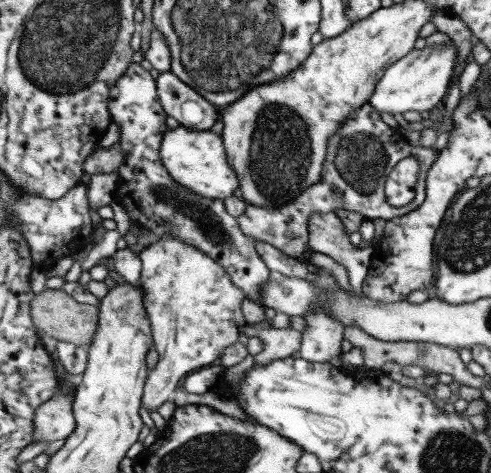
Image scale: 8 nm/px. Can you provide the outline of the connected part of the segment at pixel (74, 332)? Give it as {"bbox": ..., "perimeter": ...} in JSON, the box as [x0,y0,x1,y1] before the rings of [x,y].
{"bbox":[30,288,98,346],"perimeter":[[[44,288],[44,292],[36,294],[30,302],[30,317],[34,326],[40,328],[47,336],[62,342],[72,342],[76,346],[92,344],[96,326],[98,326],[98,305],[82,304],[72,298],[64,290]]]}

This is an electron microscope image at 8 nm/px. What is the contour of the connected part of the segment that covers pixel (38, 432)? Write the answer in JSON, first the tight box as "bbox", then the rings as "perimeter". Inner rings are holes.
{"bbox":[32,390,76,442],"perimeter":[[[61,390],[61,392],[56,392],[50,400],[40,404],[34,412],[34,438],[32,442],[36,441],[50,441],[67,439],[68,436],[73,432],[76,421],[74,415],[72,414],[72,404],[74,402],[74,390]]]}

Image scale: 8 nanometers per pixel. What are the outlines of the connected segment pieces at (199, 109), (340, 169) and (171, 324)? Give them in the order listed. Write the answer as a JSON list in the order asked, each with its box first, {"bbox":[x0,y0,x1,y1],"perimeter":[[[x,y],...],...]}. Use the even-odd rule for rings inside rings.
[{"bbox":[155,71,219,131],"perimeter":[[[170,71],[160,73],[155,81],[158,100],[168,117],[189,130],[211,131],[219,119],[219,108]]]},{"bbox":[236,102,439,259],"perimeter":[[[366,102],[360,109],[347,121],[339,132],[333,134],[327,151],[327,158],[322,167],[323,178],[310,189],[302,192],[298,198],[280,208],[258,208],[258,206],[248,206],[244,213],[236,217],[240,230],[252,239],[262,240],[274,246],[278,251],[286,254],[288,257],[299,259],[306,252],[312,252],[308,240],[308,218],[318,212],[318,214],[335,213],[336,210],[350,210],[362,214],[363,220],[373,221],[376,218],[382,220],[392,220],[392,218],[404,216],[412,212],[425,200],[426,178],[430,167],[435,164],[439,152],[432,148],[423,148],[419,146],[410,146],[404,134],[397,128],[391,128],[383,122],[381,114],[372,109],[372,104]],[[404,158],[416,158],[420,164],[420,175],[418,176],[417,195],[414,201],[409,202],[406,206],[392,206],[385,198],[385,182],[388,180],[389,173]]]},{"bbox":[139,231,249,412],"perimeter":[[[170,231],[139,256],[142,261],[139,284],[146,292],[144,308],[152,324],[154,347],[159,354],[143,389],[142,404],[152,412],[174,398],[182,380],[192,370],[218,362],[224,349],[238,340],[240,331],[249,330],[241,309],[242,300],[247,296],[232,283],[220,263],[174,237]]]}]

